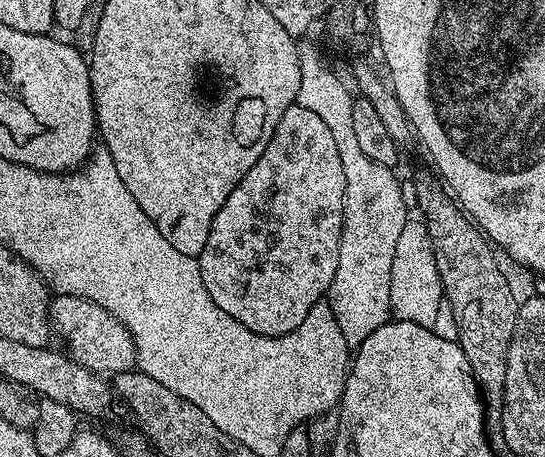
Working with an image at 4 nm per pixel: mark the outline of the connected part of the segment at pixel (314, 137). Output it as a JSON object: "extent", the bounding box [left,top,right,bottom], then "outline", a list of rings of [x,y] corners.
{"extent":[197,105,345,333],"outline":[[[298,105],[285,109],[269,145],[265,145],[265,153],[257,157],[257,165],[245,173],[237,189],[221,205],[213,229],[209,229],[209,241],[197,256],[209,297],[253,333],[293,333],[309,317],[309,309],[326,296],[337,273],[344,201],[345,169],[341,169],[341,153],[337,153],[333,133],[317,113]]]}

